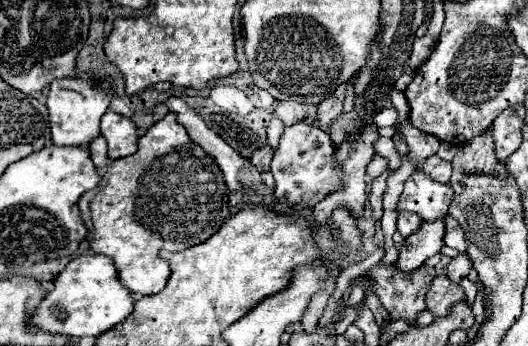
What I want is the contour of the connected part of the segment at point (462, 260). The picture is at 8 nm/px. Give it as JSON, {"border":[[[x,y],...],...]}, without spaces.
{"border":[[[460,253],[458,257],[454,257],[454,259],[448,263],[446,273],[448,273],[448,279],[452,279],[452,283],[458,285],[458,283],[468,275],[470,269],[472,269],[472,261],[468,259],[468,255]]]}

